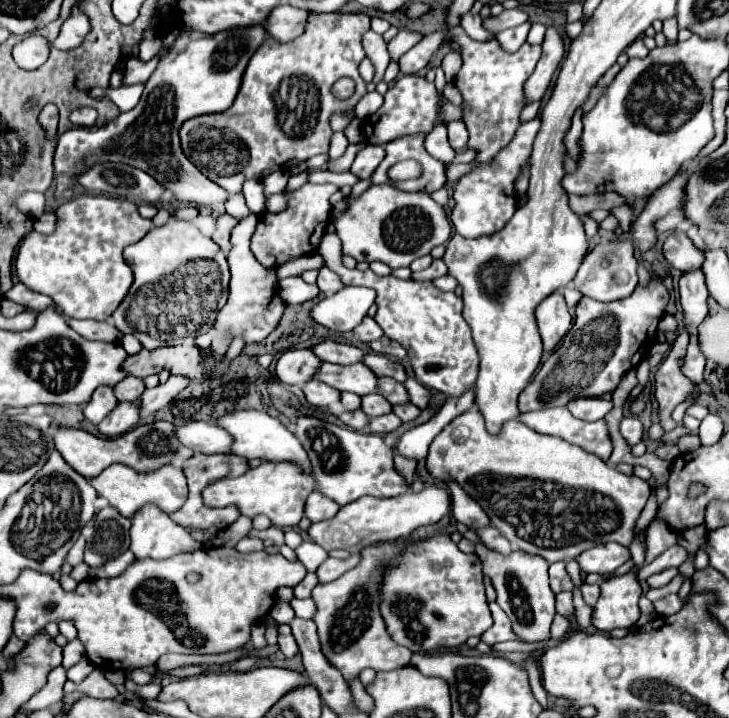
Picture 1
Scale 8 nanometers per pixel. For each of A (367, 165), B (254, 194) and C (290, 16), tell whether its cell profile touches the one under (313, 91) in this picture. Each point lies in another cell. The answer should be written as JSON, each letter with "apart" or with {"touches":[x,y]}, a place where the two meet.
{"A":"apart","B":{"touches":[247,180]},"C":{"touches":[296,37]}}

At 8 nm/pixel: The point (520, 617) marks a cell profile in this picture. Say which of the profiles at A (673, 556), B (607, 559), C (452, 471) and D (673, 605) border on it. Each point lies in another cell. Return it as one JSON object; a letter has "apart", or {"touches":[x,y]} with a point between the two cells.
{"A":"apart","B":"apart","C":{"touches":[535,554]},"D":"apart"}

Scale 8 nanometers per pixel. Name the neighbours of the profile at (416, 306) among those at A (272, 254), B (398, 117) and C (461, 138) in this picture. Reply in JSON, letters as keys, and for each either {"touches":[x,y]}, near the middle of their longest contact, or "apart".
{"A":{"touches":[319,242]},"B":"apart","C":"apart"}

